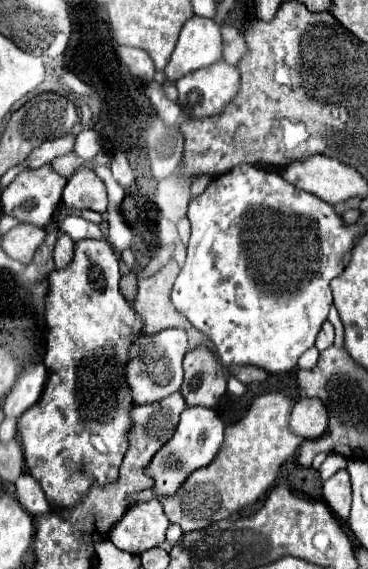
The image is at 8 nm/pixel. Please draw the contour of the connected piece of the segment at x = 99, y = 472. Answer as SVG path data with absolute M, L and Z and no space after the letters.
M80 240L74 248L70 268L54 270L48 276L48 296L44 302L44 364L48 380L40 400L18 418L18 434L28 474L38 480L52 508L74 508L82 502L92 484L106 486L118 480L118 470L128 450L128 434L132 428L130 410L134 400L126 384L124 366L126 356L130 354L130 344L142 332L144 322L122 296L118 284L118 256L106 240Z

